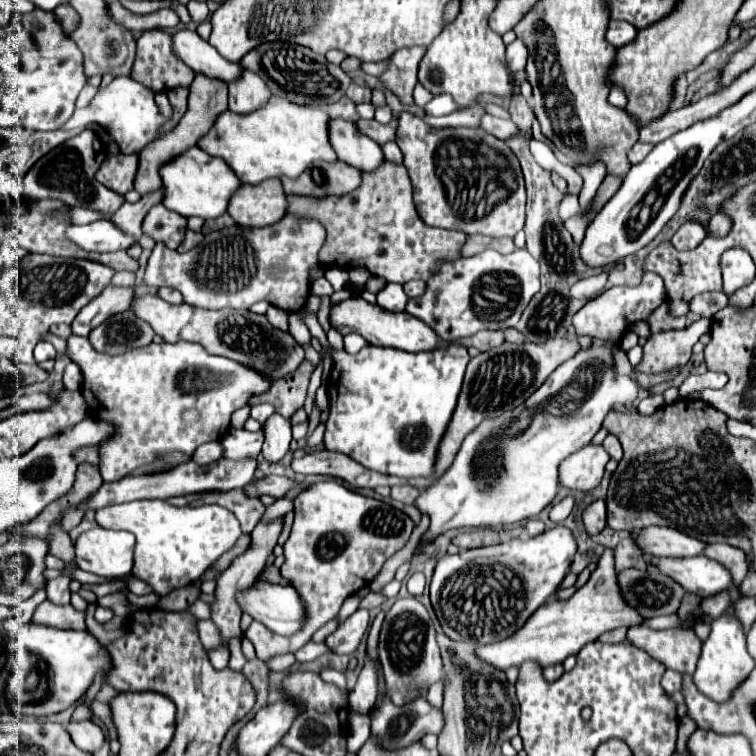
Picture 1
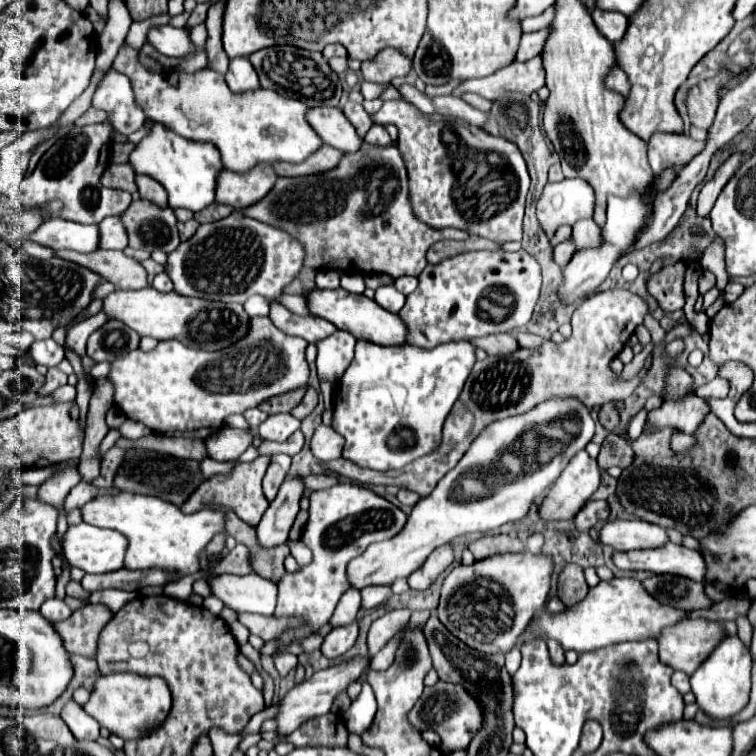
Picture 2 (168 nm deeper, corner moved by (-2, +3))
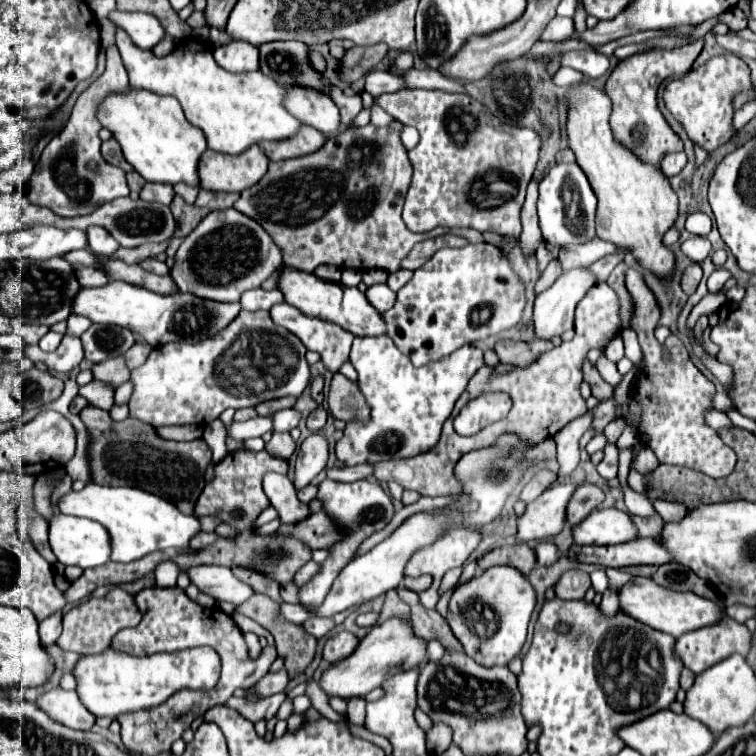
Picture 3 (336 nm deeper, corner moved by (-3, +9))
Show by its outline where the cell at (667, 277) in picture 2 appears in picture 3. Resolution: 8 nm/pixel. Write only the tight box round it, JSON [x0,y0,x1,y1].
[624,269,736,479]

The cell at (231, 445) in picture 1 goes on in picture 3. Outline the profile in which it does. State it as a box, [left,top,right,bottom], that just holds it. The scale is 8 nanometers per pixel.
[272,409,302,431]

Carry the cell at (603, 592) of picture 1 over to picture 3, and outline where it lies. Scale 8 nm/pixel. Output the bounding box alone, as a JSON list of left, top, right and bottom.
[620,577,726,639]

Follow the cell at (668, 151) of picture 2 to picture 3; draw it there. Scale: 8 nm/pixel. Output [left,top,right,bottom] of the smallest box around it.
[662,151,686,177]

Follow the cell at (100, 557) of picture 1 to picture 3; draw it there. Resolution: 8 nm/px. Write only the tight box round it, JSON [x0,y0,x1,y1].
[48,513,110,569]

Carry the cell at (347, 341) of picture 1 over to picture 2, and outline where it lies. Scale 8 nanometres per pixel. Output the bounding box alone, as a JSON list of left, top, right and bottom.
[315,331,357,383]

